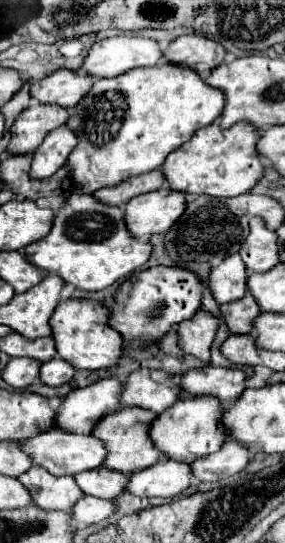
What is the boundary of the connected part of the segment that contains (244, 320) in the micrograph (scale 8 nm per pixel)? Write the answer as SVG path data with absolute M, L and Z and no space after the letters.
M246 294L244 298L240 298L236 302L222 304L220 312L222 312L226 326L232 334L250 334L252 322L260 314L260 308L254 302L254 298L250 294Z

